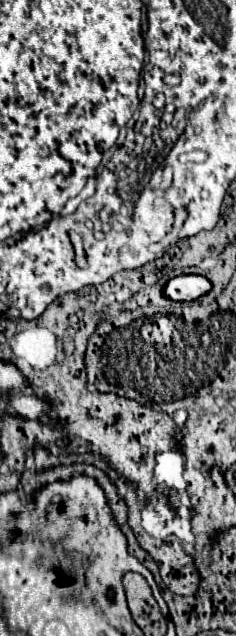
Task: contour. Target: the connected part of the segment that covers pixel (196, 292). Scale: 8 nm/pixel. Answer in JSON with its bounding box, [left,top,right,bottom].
[164,275,212,301]

